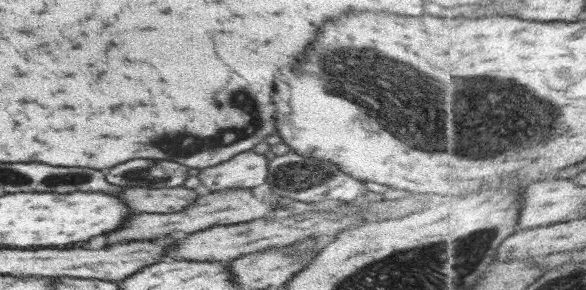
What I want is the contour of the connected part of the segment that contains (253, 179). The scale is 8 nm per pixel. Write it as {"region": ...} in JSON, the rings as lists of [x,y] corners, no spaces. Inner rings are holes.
{"region":[[[245,151],[217,166],[199,170],[199,184],[207,190],[221,188],[251,189],[267,178],[268,160],[261,154]]]}

